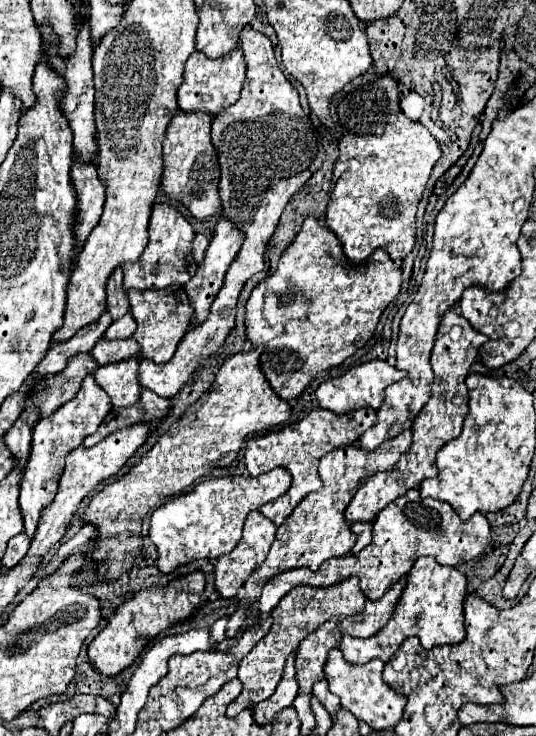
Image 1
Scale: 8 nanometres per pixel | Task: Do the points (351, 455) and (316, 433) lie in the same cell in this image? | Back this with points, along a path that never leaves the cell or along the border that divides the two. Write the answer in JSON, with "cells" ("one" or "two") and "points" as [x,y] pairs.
{"cells":"two","points":[[292,512],[310,492],[316,492],[321,488],[321,480],[318,474],[320,458],[323,458],[334,448],[341,448],[358,442]]}

